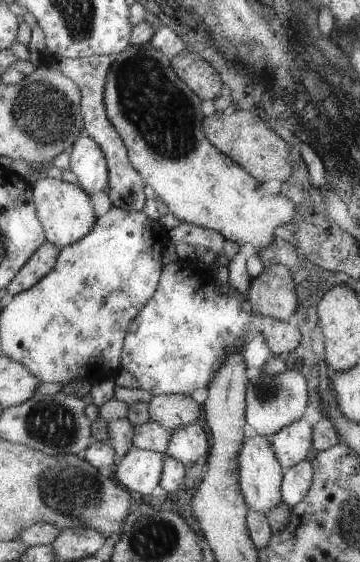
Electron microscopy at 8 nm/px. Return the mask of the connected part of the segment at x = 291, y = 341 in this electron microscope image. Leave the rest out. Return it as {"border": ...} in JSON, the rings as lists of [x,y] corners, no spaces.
{"border":[[[274,317],[263,318],[260,332],[266,337],[276,357],[288,358],[303,342],[303,332],[299,327],[294,327],[288,321],[281,321]]]}

